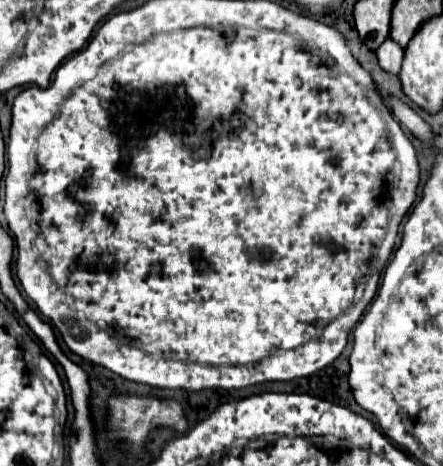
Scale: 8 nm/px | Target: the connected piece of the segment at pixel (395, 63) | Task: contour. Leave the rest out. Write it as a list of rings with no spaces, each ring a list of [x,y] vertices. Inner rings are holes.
[[[385,41],[377,51],[375,51],[377,59],[379,59],[379,65],[383,71],[391,73],[391,75],[399,75],[401,71],[401,61],[403,61],[403,51],[401,47],[393,45],[393,41]]]

